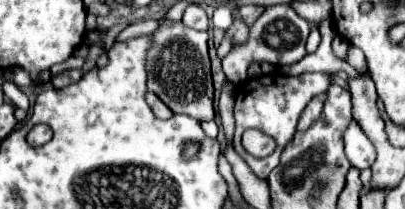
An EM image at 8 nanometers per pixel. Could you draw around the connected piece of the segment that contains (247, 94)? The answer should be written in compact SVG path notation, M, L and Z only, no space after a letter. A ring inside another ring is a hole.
M274 73L274 75L262 75L262 77L256 77L256 79L248 79L248 81L244 81L236 87L234 149L260 179L266 179L268 173L280 163L280 153L286 147L286 143L292 139L292 135L296 131L296 125L298 125L298 119L300 119L304 107L308 105L308 101L314 95L320 95L322 91L328 91L328 87L330 87L330 77L326 73L302 73L302 75L296 75L296 77ZM246 129L258 129L258 131L270 135L276 141L276 149L268 157L262 157L262 159L250 157L250 153L246 153L244 147L240 145L240 137Z

